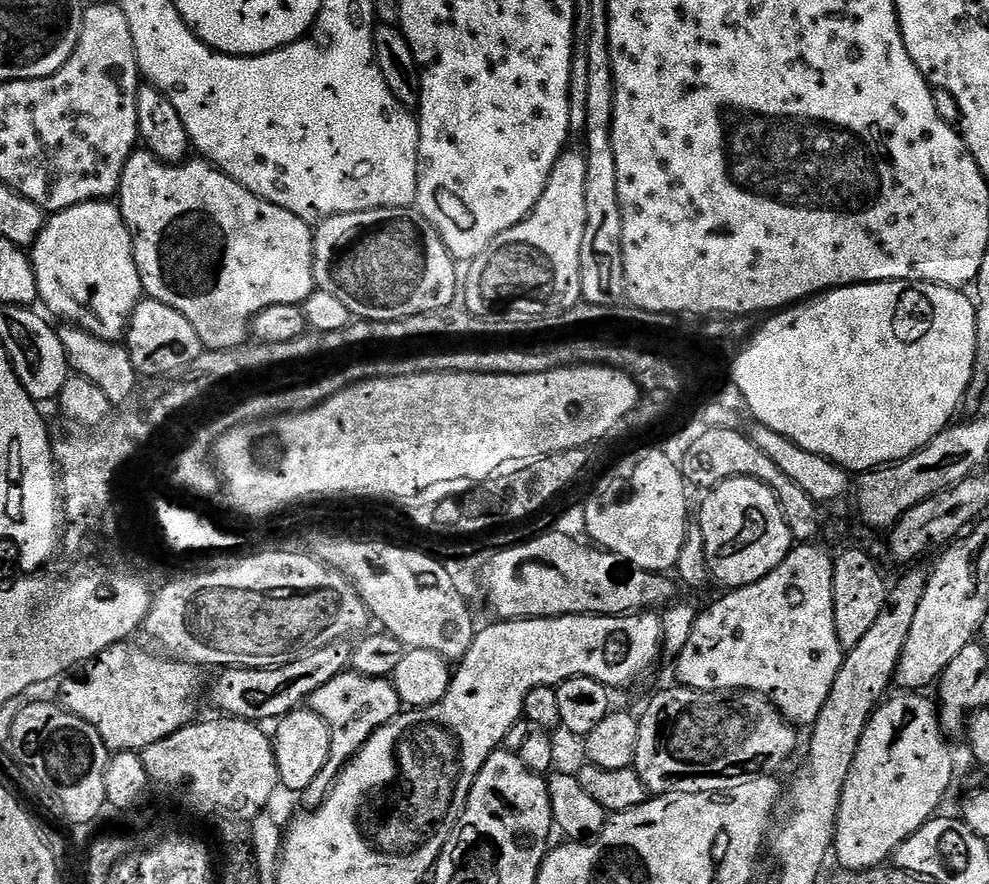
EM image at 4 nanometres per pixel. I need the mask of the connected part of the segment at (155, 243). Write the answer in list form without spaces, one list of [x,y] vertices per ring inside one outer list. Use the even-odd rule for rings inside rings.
[[[147,150],[133,152],[132,157],[129,158],[122,170],[118,207],[130,230],[132,249],[138,266],[143,295],[149,300],[166,302],[166,306],[174,306],[174,310],[178,310],[178,314],[182,314],[186,318],[186,322],[190,322],[190,326],[194,326],[201,345],[213,353],[224,354],[227,348],[236,348],[244,339],[247,341],[250,336],[252,320],[262,310],[283,304],[303,305],[309,294],[316,288],[314,242],[312,241],[313,225],[307,220],[290,214],[290,210],[282,210],[282,206],[274,206],[270,202],[250,194],[250,190],[246,190],[246,186],[238,186],[238,182],[234,182],[234,178],[230,178],[225,172],[212,167],[203,158],[189,158],[183,164],[161,164]]]

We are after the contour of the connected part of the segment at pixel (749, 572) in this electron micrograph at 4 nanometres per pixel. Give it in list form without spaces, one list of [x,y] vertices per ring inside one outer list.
[[[735,476],[716,485],[705,496],[708,497],[700,508],[698,523],[704,539],[704,563],[707,564],[713,581],[716,579],[718,583],[725,584],[723,587],[728,590],[750,586],[766,578],[770,570],[774,570],[788,557],[788,553],[794,547],[794,541],[790,534],[790,526],[786,526],[782,506],[769,484],[763,484],[749,476]]]

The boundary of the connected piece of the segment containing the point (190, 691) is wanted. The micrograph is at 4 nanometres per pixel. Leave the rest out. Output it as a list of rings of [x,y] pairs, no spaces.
[[[132,642],[110,646],[89,660],[83,670],[59,681],[59,703],[67,712],[90,722],[90,726],[102,734],[109,753],[140,754],[144,748],[167,740],[180,728],[193,723],[198,716],[196,691],[200,688],[200,676],[196,673],[199,672],[197,665],[159,655],[151,656],[135,648]]]

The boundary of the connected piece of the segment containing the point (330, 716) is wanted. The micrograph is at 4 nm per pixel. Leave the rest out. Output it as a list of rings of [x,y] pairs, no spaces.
[[[349,670],[330,678],[326,686],[314,690],[310,707],[318,714],[318,718],[322,718],[322,722],[326,722],[326,726],[330,726],[330,758],[326,758],[322,774],[318,774],[318,778],[314,778],[314,782],[310,782],[310,786],[302,793],[302,800],[308,807],[305,809],[315,810],[331,792],[332,785],[335,784],[345,764],[377,730],[400,715],[402,705],[391,679],[382,676],[363,676]]]

